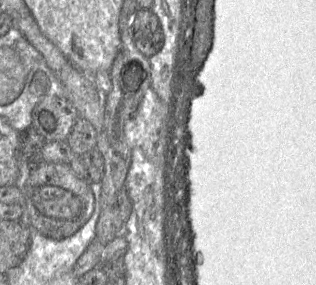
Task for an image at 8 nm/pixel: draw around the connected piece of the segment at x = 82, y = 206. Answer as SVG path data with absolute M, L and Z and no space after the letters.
M43 163L31 174L24 186L27 227L35 227L44 236L63 240L74 235L94 212L94 195L90 184L79 178L69 164Z

